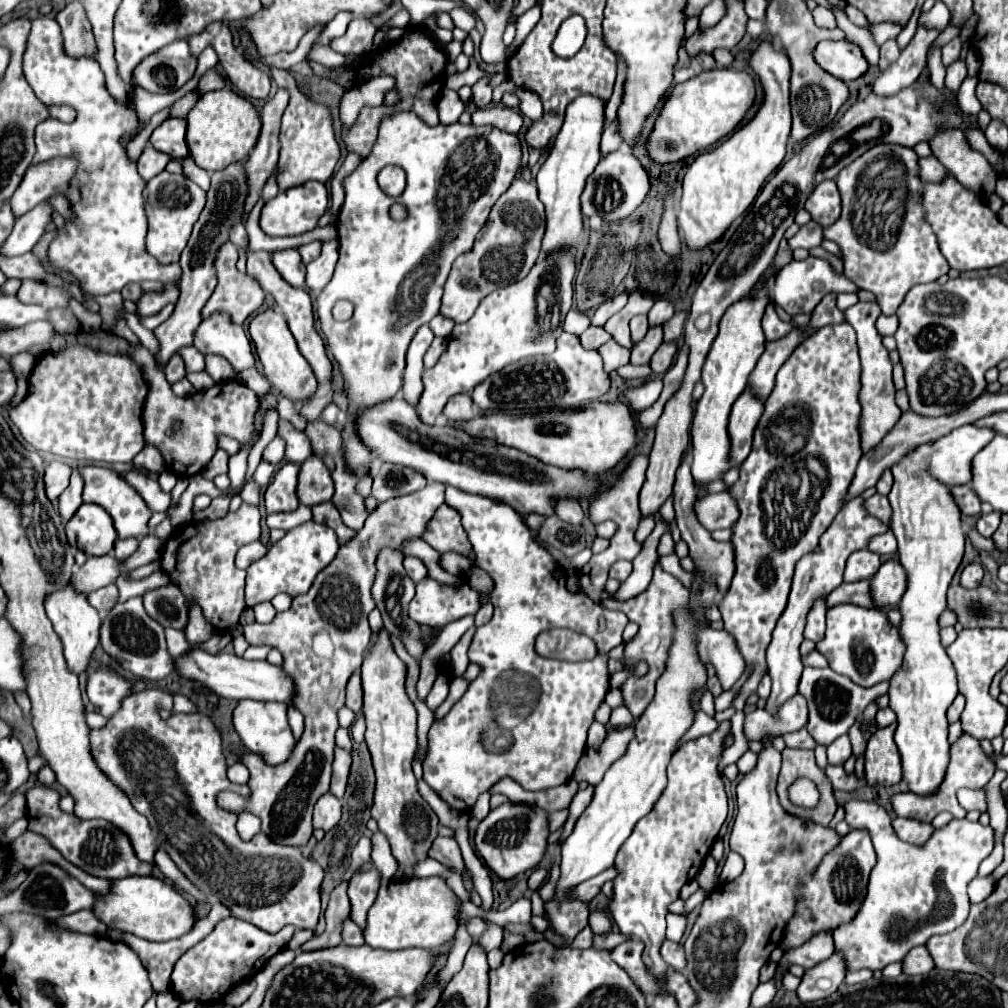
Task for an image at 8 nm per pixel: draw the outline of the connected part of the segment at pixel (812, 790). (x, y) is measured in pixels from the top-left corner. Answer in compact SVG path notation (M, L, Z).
M797 778L789 786L789 798L799 808L815 808L819 798L821 798L821 794L819 794L817 786L809 778Z

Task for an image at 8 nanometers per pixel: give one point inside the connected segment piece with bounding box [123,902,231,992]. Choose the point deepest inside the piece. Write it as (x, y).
(158, 958)

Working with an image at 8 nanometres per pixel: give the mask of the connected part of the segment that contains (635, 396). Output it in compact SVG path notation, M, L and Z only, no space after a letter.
M651 378L651 380L647 380L643 386L639 386L639 388L625 390L625 396L627 396L627 400L629 400L629 406L631 406L633 410L641 412L641 410L645 410L647 406L651 406L651 404L659 398L661 390L663 390L661 378Z

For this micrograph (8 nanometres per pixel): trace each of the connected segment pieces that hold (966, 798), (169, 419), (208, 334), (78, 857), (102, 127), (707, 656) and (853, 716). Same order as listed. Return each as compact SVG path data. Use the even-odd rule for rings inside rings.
M959 790L957 792L957 798L959 798L959 804L965 808L965 810L979 810L981 814L987 812L987 792L985 790Z
M97 330L97 336L91 336L91 332L89 332L89 336L75 334L75 342L89 344L91 348L95 348L99 352L109 352L109 354L131 350L131 356L135 358L135 362L139 366L143 366L143 374L149 384L149 394L147 394L147 400L143 406L143 428L145 428L143 434L149 444L155 444L161 448L169 472L183 476L183 478L189 478L189 476L195 476L197 472L201 472L217 450L217 434L227 434L227 436L239 440L241 444L247 444L251 440L257 396L253 390L239 384L237 380L219 382L211 390L180 397L171 392L171 386L167 384L164 373L155 368L155 360L145 346L129 348L129 344L125 340L103 334L101 330ZM167 428L173 430L171 436L165 434Z
M213 314L199 324L193 346L203 354L225 356L235 372L243 372L255 364L249 338L241 326L235 326L227 314Z
M35 786L27 794L27 812L29 812L29 830L43 834L71 864L79 866L87 874L119 880L133 874L149 876L153 874L153 864L135 858L135 850L127 834L123 834L117 826L111 826L107 820L81 820L75 814L67 814L59 808L61 794L51 786Z
M37 18L33 20L33 28L29 34L27 42L27 52L23 60L23 72L43 104L47 106L57 106L57 104L67 104L77 112L75 122L65 124L55 118L47 118L41 122L35 130L35 144L37 144L37 154L33 158L33 164L55 158L55 156L79 156L79 170L75 178L71 180L71 186L65 190L73 212L75 220L67 222L67 230L59 230L57 240L49 248L49 258L57 268L69 270L79 282L81 282L84 296L84 304L94 312L99 313L99 305L93 300L97 294L109 294L115 290L121 290L129 282L143 282L143 280L159 280L159 282L171 282L181 276L179 264L159 264L153 256L147 254L145 250L145 234L147 234L147 218L145 218L145 198L143 198L143 188L145 180L137 174L137 166L127 158L123 146L119 144L119 138L127 132L133 132L139 128L135 110L119 106L113 96L105 88L105 76L95 60L89 58L69 58L63 54L61 46L61 30L59 24L53 18Z
M704 628L699 632L699 654L703 660L709 660L723 684L723 690L729 690L743 674L745 662L727 631Z
M807 666L803 670L801 682L799 682L799 694L803 694L807 698L809 704L809 722L807 722L807 732L815 738L817 744L831 744L837 736L847 734L849 726L863 714L865 706L881 696L887 694L889 689L889 681L881 682L873 688L863 688L855 682L851 682L847 676L841 676L837 672L833 672L831 668L811 668Z

